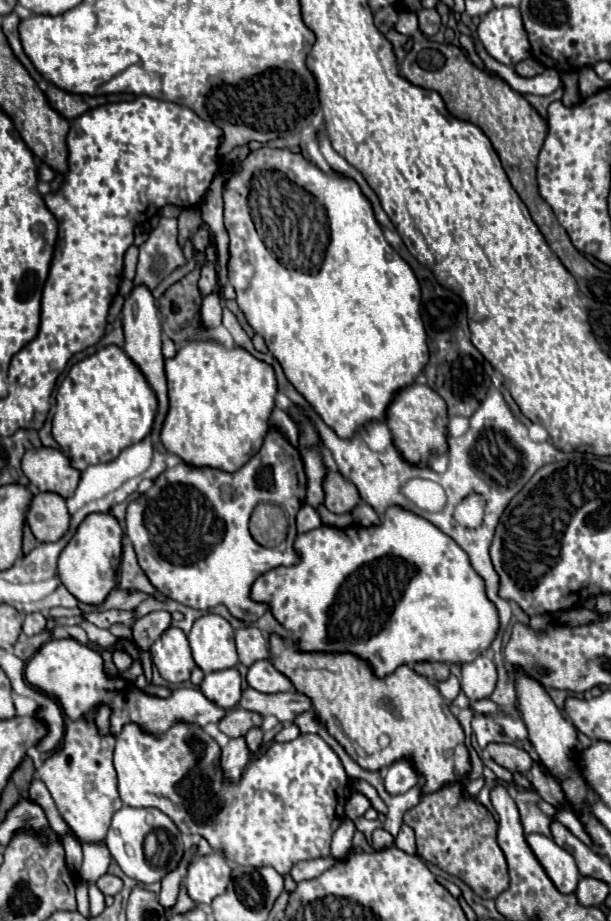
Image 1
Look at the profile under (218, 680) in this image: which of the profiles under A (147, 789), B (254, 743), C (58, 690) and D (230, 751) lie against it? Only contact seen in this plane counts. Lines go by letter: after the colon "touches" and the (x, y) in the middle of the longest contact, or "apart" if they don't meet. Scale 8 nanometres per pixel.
A: apart
B: apart
C: touches (209, 700)
D: apart

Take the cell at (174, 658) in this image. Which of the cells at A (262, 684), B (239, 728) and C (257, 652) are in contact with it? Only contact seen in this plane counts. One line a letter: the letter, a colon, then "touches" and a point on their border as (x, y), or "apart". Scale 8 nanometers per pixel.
A: apart
B: apart
C: apart

